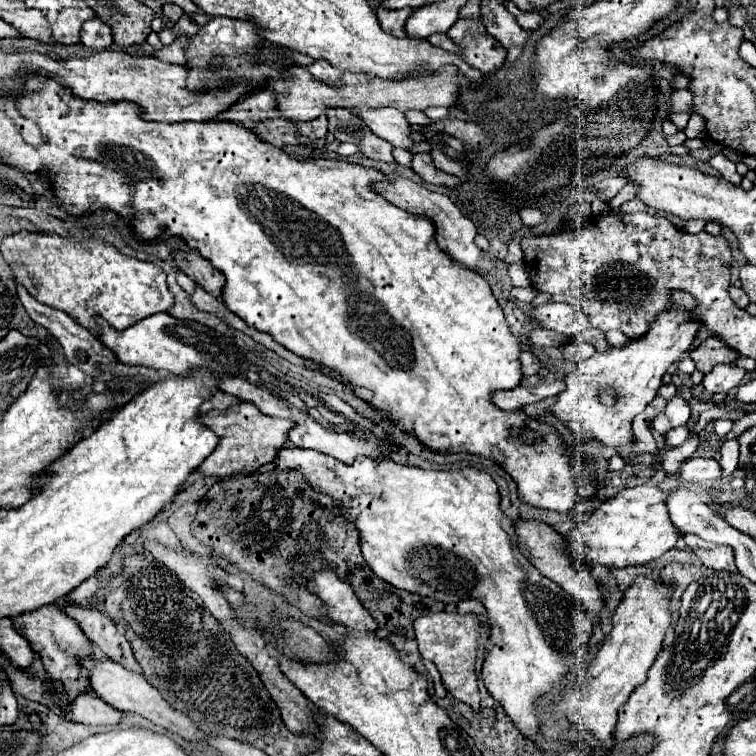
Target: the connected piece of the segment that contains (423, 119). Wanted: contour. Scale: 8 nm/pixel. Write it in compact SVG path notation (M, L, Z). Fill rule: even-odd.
M418 110L406 112L406 118L408 118L408 122L414 124L414 126L428 126L428 124L432 124L432 120L430 120L424 112L418 112Z

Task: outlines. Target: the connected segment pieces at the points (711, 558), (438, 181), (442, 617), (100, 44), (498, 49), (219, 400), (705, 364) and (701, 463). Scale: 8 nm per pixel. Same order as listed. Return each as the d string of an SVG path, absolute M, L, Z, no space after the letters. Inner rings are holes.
M684 534L685 543L696 552L696 556L700 558L700 562L706 568L712 570L728 570L728 572L736 572L736 564L734 564L734 552L730 546L726 544L712 544L706 540L700 540L694 534Z
M414 154L414 160L412 160L412 168L414 172L428 184L436 184L436 186L448 186L448 188L456 188L456 186L462 186L462 180L452 176L452 174L446 174L446 172L440 172L436 166L434 166L434 160L430 154Z
M441 611L420 616L414 622L416 642L420 656L436 664L442 684L446 690L460 702L468 704L474 712L480 710L480 694L478 694L478 680L476 680L475 663L478 638L480 638L480 624L475 614L462 616L457 611ZM434 624L442 624L442 630L434 630Z
M94 16L92 20L82 24L82 32L80 32L80 42L94 50L94 52L102 52L112 44L112 28L110 24L98 20L98 16Z
M480 18L478 20L458 20L448 30L448 36L462 48L460 56L470 66L478 68L482 74L488 76L504 64L506 52L492 36L476 34L480 30L486 30Z
M214 392L212 396L208 396L208 400L204 400L202 402L202 406L200 406L200 410L202 412L208 412L208 410L212 410L212 408L216 408L216 410L226 410L228 406L232 406L232 404L236 404L238 402L238 398L234 400L230 394L224 394L224 392Z
M710 336L698 348L694 348L690 352L690 358L696 364L696 370L700 370L702 374L708 374L716 364L736 362L738 360L738 354L732 348L728 348L722 340Z
M688 458L680 464L678 476L684 484L716 486L722 470L714 458Z

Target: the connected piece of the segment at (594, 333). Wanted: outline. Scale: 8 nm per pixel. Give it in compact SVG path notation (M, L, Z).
M586 328L584 332L576 334L572 340L578 342L578 344L580 342L588 342L588 344L592 344L596 348L596 352L602 352L604 348L610 348L610 344L606 340L606 334L600 332L600 330L596 330L596 328Z

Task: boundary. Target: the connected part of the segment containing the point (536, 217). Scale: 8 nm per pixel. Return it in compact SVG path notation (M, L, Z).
M520 208L520 218L526 226L536 226L536 224L546 220L546 216L536 208Z

